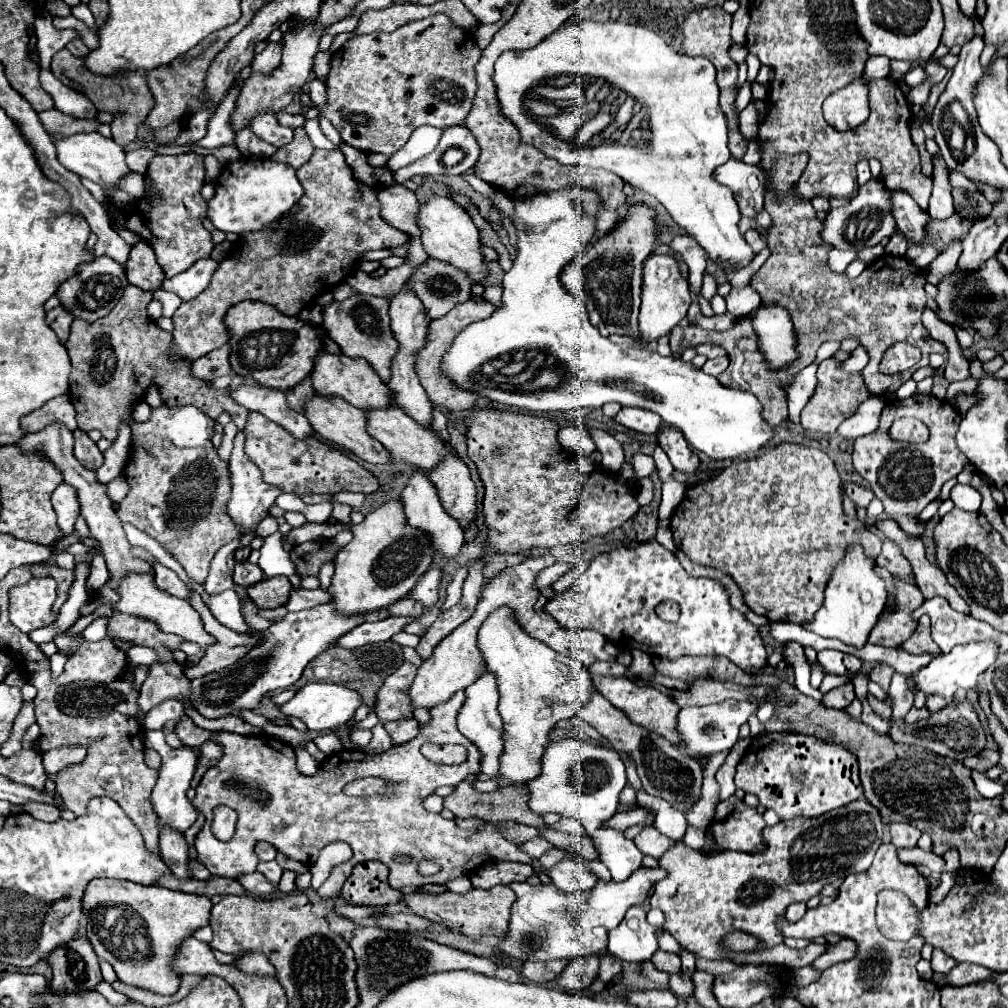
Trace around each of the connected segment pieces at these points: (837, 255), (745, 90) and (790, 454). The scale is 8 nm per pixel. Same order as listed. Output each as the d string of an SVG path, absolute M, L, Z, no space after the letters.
M831 250L829 252L829 268L833 270L833 272L843 272L843 268L851 262L851 260L855 260L855 252L843 252L843 250Z
M746 80L743 87L738 92L735 101L735 112L737 114L739 114L745 107L747 107L750 100L752 99L751 84L752 84L751 82Z
M781 442L755 458L737 460L717 478L689 486L671 518L671 532L675 546L691 562L727 572L739 584L749 610L769 620L795 624L811 620L823 606L827 580L835 564L847 554L847 548L859 544L867 556L877 558L883 544L879 534L845 516L841 478L833 460L817 446L791 442Z

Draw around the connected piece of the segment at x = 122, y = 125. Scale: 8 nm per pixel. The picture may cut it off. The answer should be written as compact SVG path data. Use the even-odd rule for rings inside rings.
M67 48L59 50L53 60L51 60L51 70L53 74L65 82L69 88L73 88L75 92L79 94L85 94L99 112L109 112L113 116L113 122L111 122L111 134L113 134L113 140L121 146L129 144L135 140L137 136L137 126L141 124L141 120L151 112L153 104L155 104L155 98L147 86L147 76L145 74L131 74L127 80L109 80L109 78L103 78L103 76L97 76L97 74L91 74L85 66L83 66L83 60L77 60Z

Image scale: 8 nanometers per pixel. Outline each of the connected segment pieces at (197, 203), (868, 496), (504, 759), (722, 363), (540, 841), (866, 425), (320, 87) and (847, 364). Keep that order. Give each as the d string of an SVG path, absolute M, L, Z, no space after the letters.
M195 150L177 156L157 154L147 166L147 176L153 180L155 190L159 192L159 200L137 200L127 208L115 208L113 204L107 204L109 224L115 230L131 230L147 244L151 244L165 278L173 278L191 268L195 260L207 258L213 250L211 234L203 228L203 218L207 212L207 202L201 196L201 186L205 184L203 154Z
M849 482L849 484L845 484L843 488L845 488L845 494L855 502L857 508L867 508L869 502L873 500L873 492L871 492L871 490L865 490L865 488L859 486L859 484Z
M507 606L497 608L483 622L477 634L477 648L487 668L495 672L499 680L499 714L505 728L505 746L499 756L501 770L497 776L497 788L503 790L539 776L541 756L547 748L551 728L563 718L573 718L577 710L587 704L593 686L587 668L529 636Z
M723 356L723 358L713 358L713 360L707 360L701 370L707 372L709 376L719 376L719 374L727 368L727 364L729 364L729 358L727 358L727 356Z
M537 836L537 838L533 838L533 840L525 842L525 844L521 844L519 848L523 848L523 852L527 852L529 856L539 858L539 856L541 856L541 854L545 854L549 848L553 848L553 844L549 844L545 838Z
M869 396L861 406L859 410L849 416L841 426L839 426L839 434L841 438L845 440L855 440L859 436L865 436L873 430L877 430L877 422L879 422L879 414L885 406L885 400L879 398L879 396Z
M313 80L309 84L309 96L313 106L323 106L327 102L326 85L320 80Z
M857 346L857 348L851 352L851 356L841 362L841 368L843 368L845 372L859 372L859 370L863 370L863 368L867 366L867 362L869 362L869 356L867 356L865 348L859 348L859 346Z

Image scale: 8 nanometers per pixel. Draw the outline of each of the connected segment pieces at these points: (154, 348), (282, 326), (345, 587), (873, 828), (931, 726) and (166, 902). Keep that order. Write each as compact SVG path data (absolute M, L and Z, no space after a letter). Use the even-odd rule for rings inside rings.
M129 286L115 310L93 324L73 320L71 336L67 342L69 358L73 364L69 376L69 400L77 412L77 424L83 432L99 430L103 438L115 440L119 426L131 424L131 406L143 402L149 388L155 388L165 406L195 406L209 418L217 420L223 412L231 414L231 420L243 430L249 410L231 402L225 390L211 390L203 380L191 376L192 362L175 360L171 356L171 334L163 332L147 314L147 306L153 300L153 292Z
M243 300L231 306L225 314L225 328L229 332L227 344L231 346L233 374L251 378L265 388L283 392L295 388L305 376L309 376L313 358L321 350L321 328L311 328L299 318L283 316L275 308L255 300Z
M399 500L385 502L375 512L367 514L361 524L351 526L351 532L353 540L339 550L335 558L335 574L327 588L331 604L343 616L377 612L405 598L435 558L435 552L423 532L405 526Z
M859 798L835 812L827 812L815 818L793 818L783 820L775 826L767 826L763 830L763 850L759 852L735 852L735 850L719 850L719 852L701 852L685 846L683 842L675 842L661 858L659 868L667 870L667 878L659 880L651 894L651 906L663 910L665 914L665 930L673 934L673 938L687 950L695 952L695 956L707 960L721 960L727 952L721 946L721 938L733 930L745 930L757 936L767 948L781 944L783 936L775 928L775 918L785 914L785 908L793 902L807 902L811 896L817 896L823 886L839 884L851 872L863 872L871 866L877 848L883 840L883 820L879 810L867 804L865 798Z
M893 674L891 680L891 698L893 698L893 716L891 716L891 728L889 728L889 736L891 740L899 742L899 744L907 744L907 746L921 746L927 748L931 752L937 752L941 756L949 756L957 762L963 762L967 756L975 756L983 750L985 746L985 738L987 732L981 726L973 706L967 702L967 698L955 698L953 704L945 706L941 712L931 714L931 718L921 720L917 724L905 724L903 716L907 714L907 710L911 708L911 694L907 694L907 684L901 682L905 676L903 674Z
M95 878L83 892L83 912L87 912L85 930L95 954L113 966L119 980L159 994L173 994L179 988L177 974L169 968L175 946L193 930L209 924L211 900L159 886L131 884L129 880ZM151 950L153 966L143 964Z

